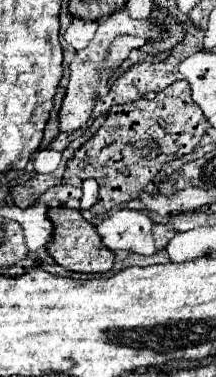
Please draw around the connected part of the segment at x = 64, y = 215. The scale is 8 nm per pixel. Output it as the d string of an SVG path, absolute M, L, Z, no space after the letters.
M49 207L47 211L49 221L53 223L53 237L47 243L47 251L53 261L69 271L77 273L107 273L113 267L113 253L101 243L95 227L83 219L77 209L67 207Z

